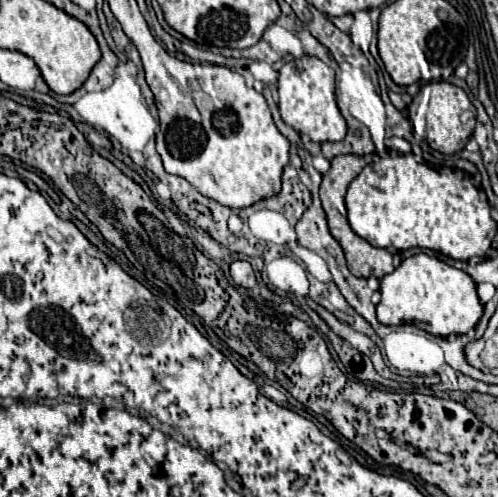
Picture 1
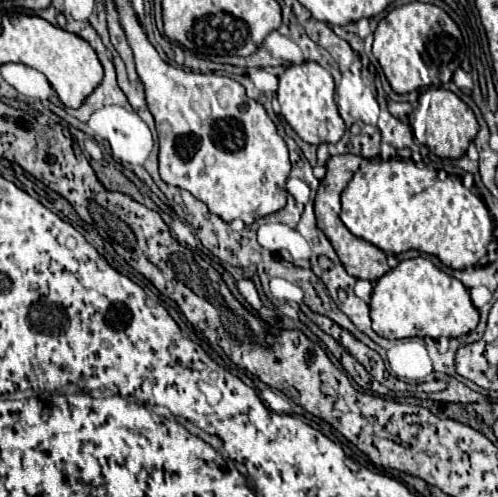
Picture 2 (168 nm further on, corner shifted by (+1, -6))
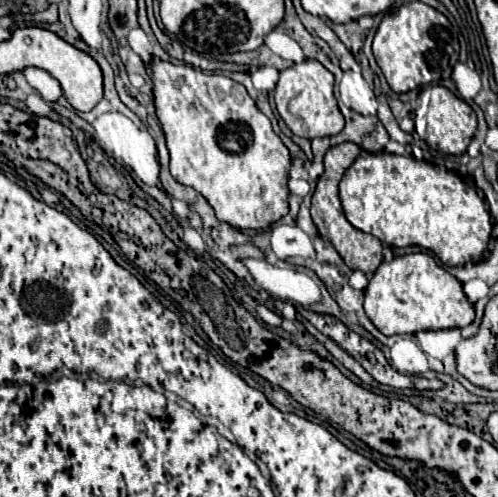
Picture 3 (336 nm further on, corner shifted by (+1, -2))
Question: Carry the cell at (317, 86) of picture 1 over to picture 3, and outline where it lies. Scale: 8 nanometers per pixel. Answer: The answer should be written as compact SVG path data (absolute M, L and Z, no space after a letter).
M306 59L300 65L280 71L280 79L274 89L274 101L284 123L298 137L330 137L344 129L344 117L334 99L334 75L314 59Z

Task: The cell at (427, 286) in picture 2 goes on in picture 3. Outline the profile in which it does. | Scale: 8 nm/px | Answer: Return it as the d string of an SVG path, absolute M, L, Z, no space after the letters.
M410 253L382 261L364 289L364 311L384 335L454 329L474 321L474 307L468 303L462 283L428 253Z

